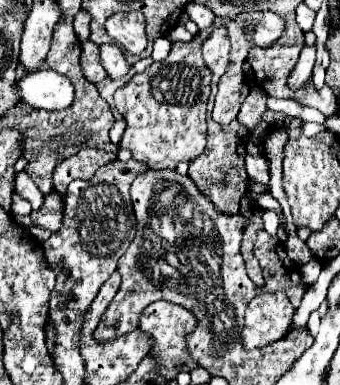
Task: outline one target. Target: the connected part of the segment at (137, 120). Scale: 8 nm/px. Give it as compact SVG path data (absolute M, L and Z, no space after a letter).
M209 32L197 34L191 42L173 42L165 60L153 62L143 74L135 74L125 86L115 92L115 108L127 120L127 128L121 138L121 148L129 148L135 160L145 162L151 170L175 170L179 162L191 162L205 150L205 108L209 98L211 72L201 58L201 44L209 38Z

